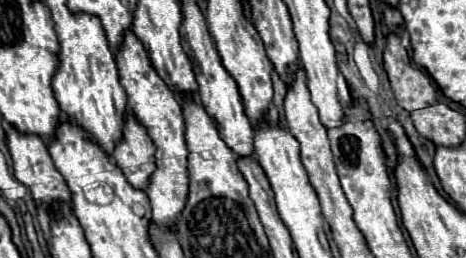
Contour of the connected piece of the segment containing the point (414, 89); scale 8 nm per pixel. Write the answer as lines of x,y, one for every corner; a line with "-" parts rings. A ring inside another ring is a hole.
396,34
388,36
384,66
398,106
414,112
436,104
436,88
430,76
410,62
406,48
400,44
400,38

